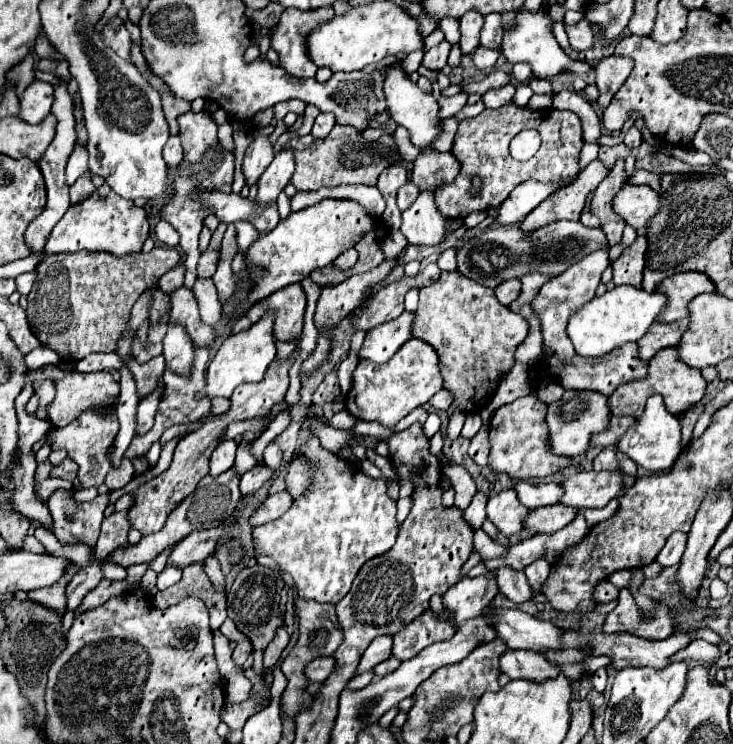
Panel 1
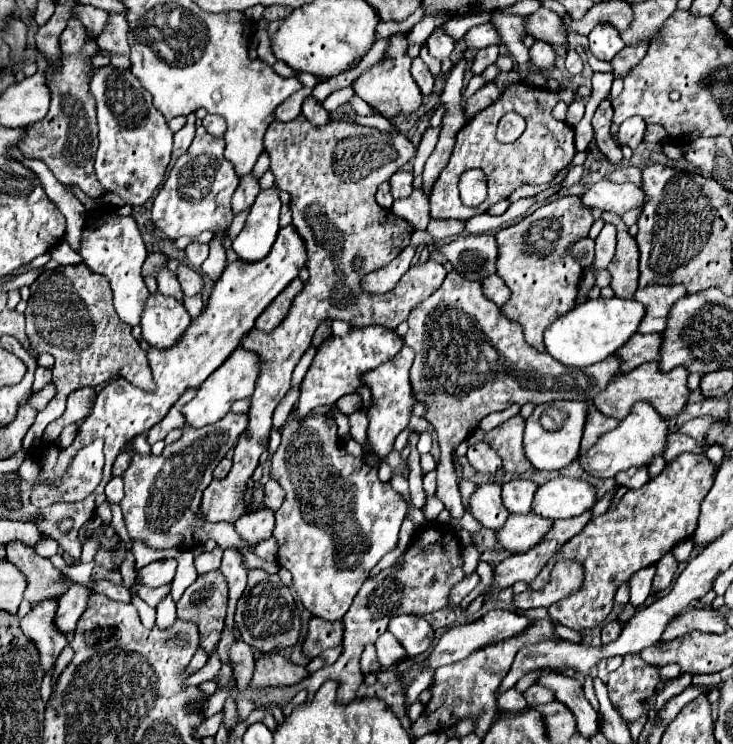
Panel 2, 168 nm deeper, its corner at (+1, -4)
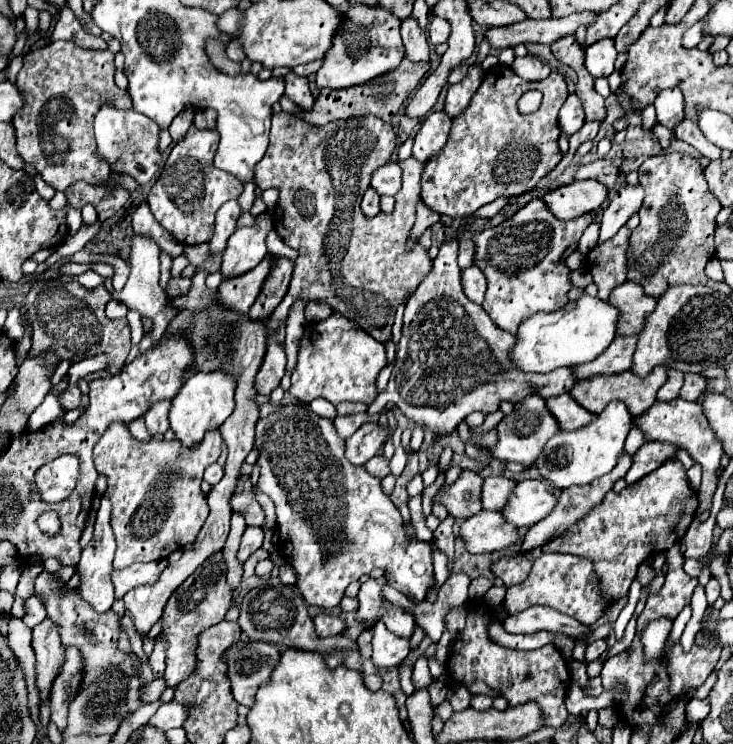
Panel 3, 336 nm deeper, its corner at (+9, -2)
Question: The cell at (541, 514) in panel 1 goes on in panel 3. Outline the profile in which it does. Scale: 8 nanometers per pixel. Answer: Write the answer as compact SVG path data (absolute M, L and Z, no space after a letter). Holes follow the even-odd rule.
M481 511L463 521L461 537L469 553L493 553L515 545L519 527L509 525L501 511Z

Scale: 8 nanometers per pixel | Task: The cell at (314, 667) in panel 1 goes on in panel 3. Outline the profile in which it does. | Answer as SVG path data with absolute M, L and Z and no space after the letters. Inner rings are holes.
M245 639L237 641L225 657L237 703L253 707L257 689L271 679L271 673L279 663L281 653L275 645Z

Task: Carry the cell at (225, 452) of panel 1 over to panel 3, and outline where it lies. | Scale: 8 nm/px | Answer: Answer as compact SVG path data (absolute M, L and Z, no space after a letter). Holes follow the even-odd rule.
M213 463L213 465L209 465L209 467L205 469L205 481L207 481L207 483L215 485L221 477L223 477L223 467L221 467L219 463Z

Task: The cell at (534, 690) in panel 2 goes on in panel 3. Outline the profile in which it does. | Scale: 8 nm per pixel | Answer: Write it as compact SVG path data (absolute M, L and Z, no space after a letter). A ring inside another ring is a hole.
M477 603L467 617L465 629L457 635L451 657L447 661L451 685L471 685L475 681L485 681L491 689L499 691L511 705L537 701L541 709L545 709L547 727L559 727L569 715L565 709L565 695L571 683L567 661L555 645L545 645L535 651L517 651L493 643L487 637L487 625L493 619L493 615L489 613L491 609L487 605Z

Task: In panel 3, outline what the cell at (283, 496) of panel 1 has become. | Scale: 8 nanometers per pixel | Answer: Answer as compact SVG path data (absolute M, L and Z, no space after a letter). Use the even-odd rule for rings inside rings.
M247 527L241 537L241 547L237 553L237 559L243 563L253 551L257 551L263 543L263 529L261 527Z

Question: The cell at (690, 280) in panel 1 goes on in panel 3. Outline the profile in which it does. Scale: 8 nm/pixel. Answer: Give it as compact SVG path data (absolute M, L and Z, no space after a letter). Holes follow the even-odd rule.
M625 281L613 289L609 303L621 309L621 321L617 323L619 335L639 335L645 327L645 317L655 311L657 299L647 295L639 283Z

